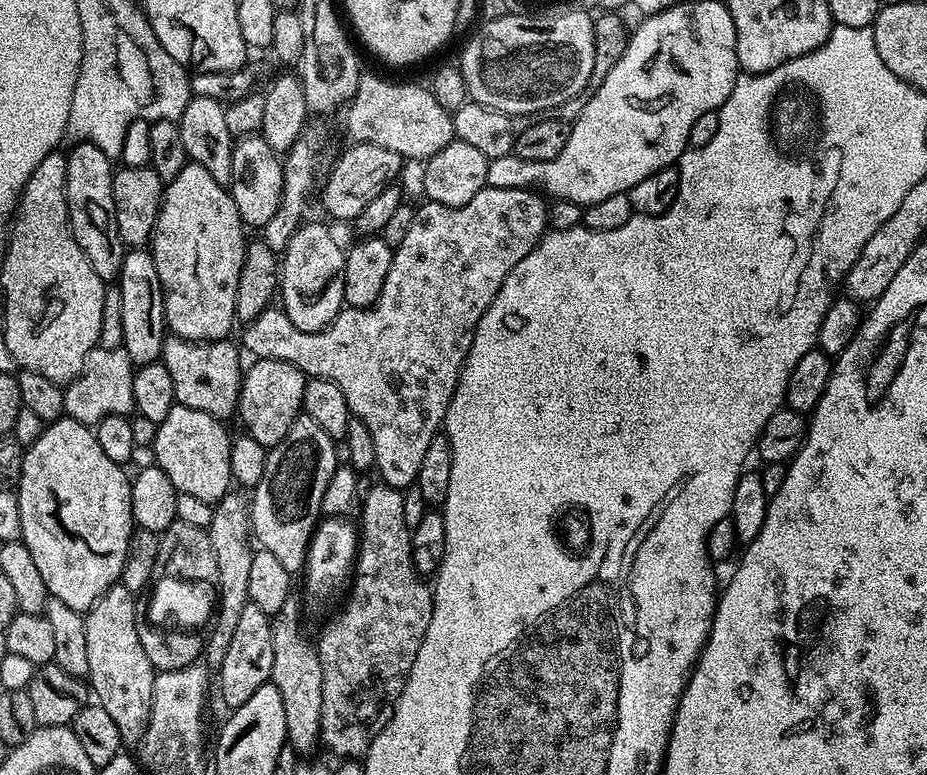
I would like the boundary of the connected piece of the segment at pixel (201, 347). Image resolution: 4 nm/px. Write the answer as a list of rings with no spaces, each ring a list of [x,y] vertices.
[[[171,334],[164,337],[164,348],[160,351],[160,360],[170,370],[174,381],[176,403],[190,410],[202,410],[215,420],[227,421],[227,416],[235,417],[240,406],[240,383],[244,380],[242,364],[240,368],[239,347],[231,344],[231,339],[187,340]]]

